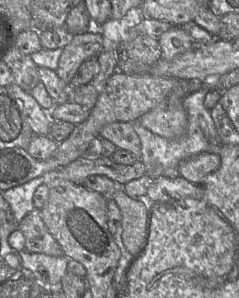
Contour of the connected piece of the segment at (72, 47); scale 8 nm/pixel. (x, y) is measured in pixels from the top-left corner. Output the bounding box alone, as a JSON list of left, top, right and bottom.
[56,27,117,85]

